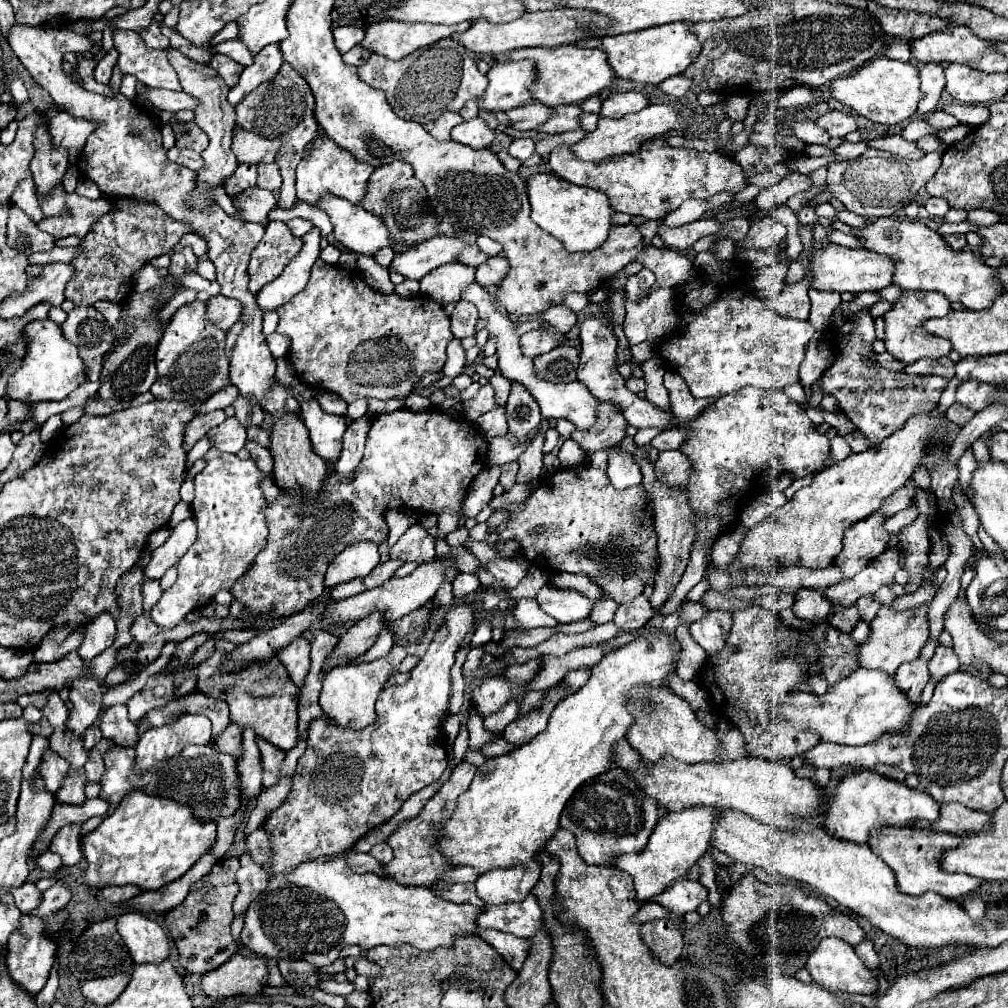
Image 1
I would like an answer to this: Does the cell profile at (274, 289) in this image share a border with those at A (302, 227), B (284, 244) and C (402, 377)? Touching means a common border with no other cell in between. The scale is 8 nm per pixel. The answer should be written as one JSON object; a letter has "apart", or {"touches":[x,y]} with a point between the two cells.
{"A":{"touches":[308,232]},"B":{"touches":[284,268]},"C":{"touches":[300,290]}}

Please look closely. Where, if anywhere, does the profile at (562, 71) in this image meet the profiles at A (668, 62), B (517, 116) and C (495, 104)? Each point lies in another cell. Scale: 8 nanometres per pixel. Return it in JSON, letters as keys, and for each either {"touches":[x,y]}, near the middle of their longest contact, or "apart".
{"A":{"touches":[603,52]},"B":{"touches":[541,103]},"C":{"touches":[533,68]}}

